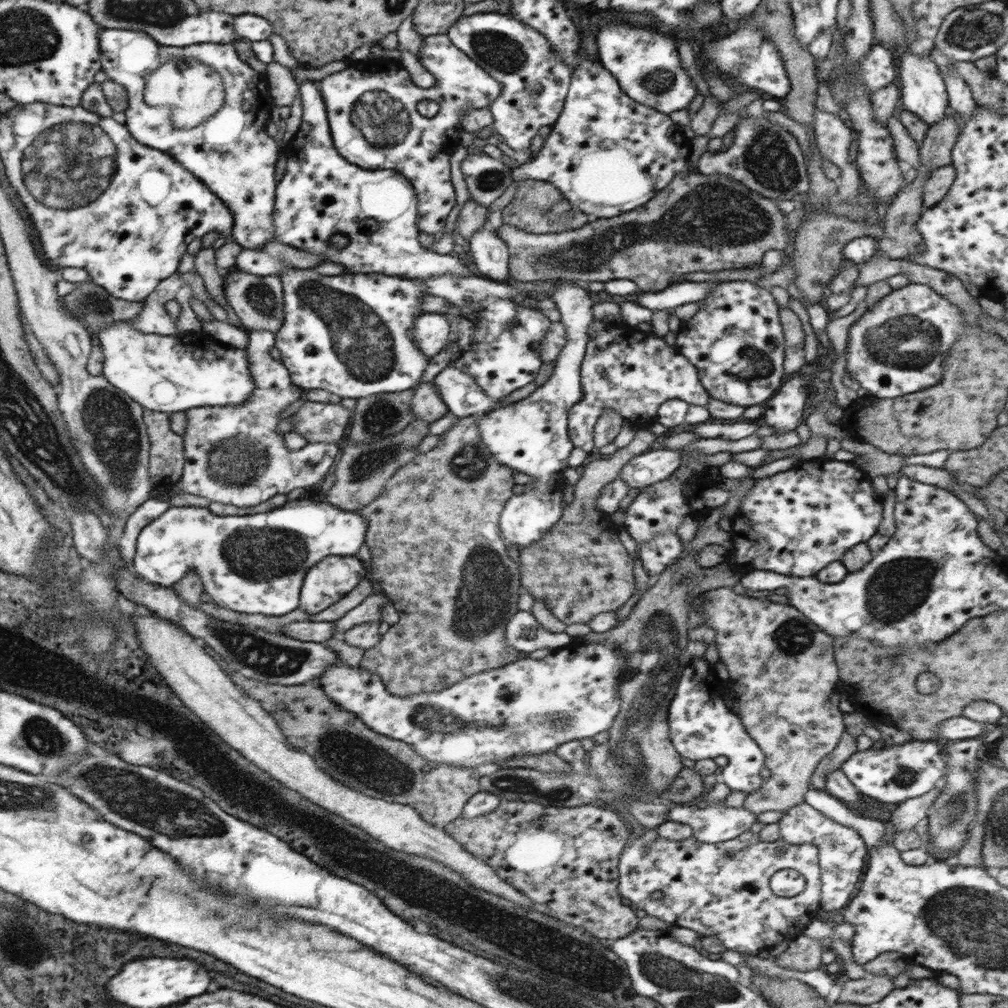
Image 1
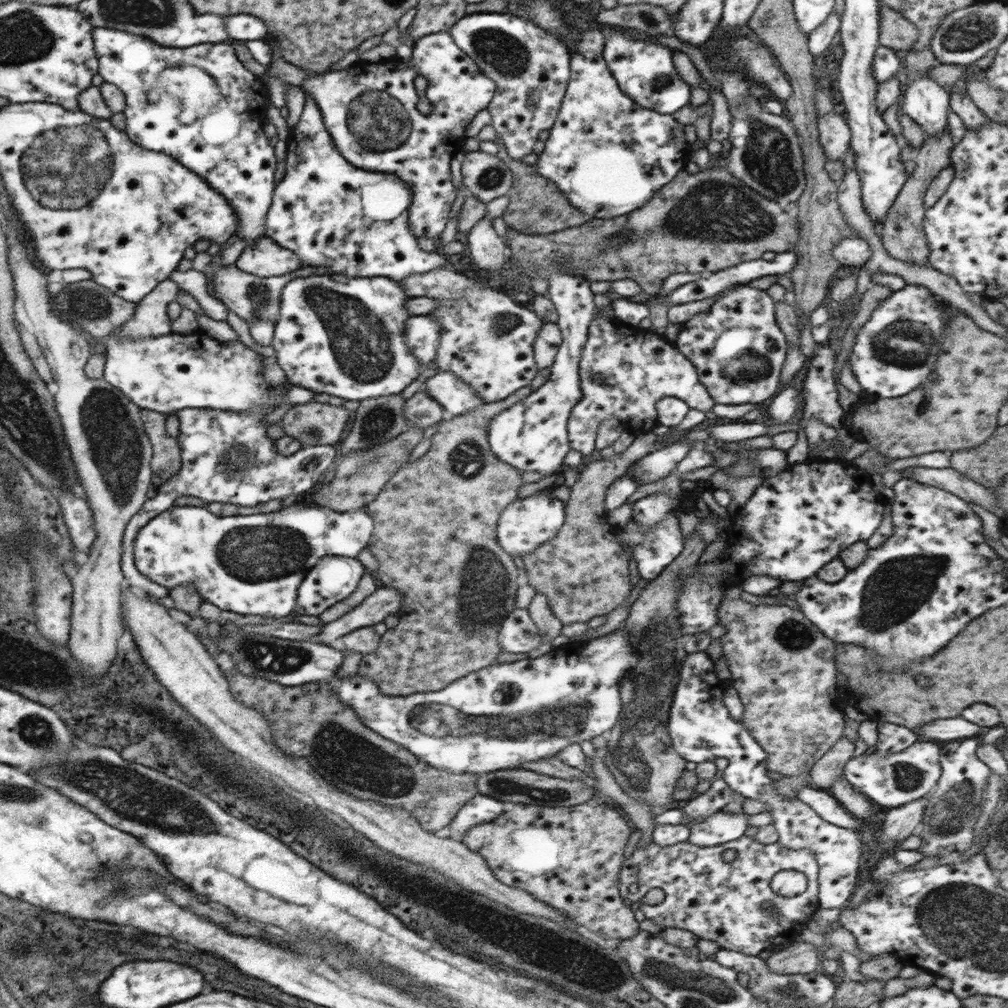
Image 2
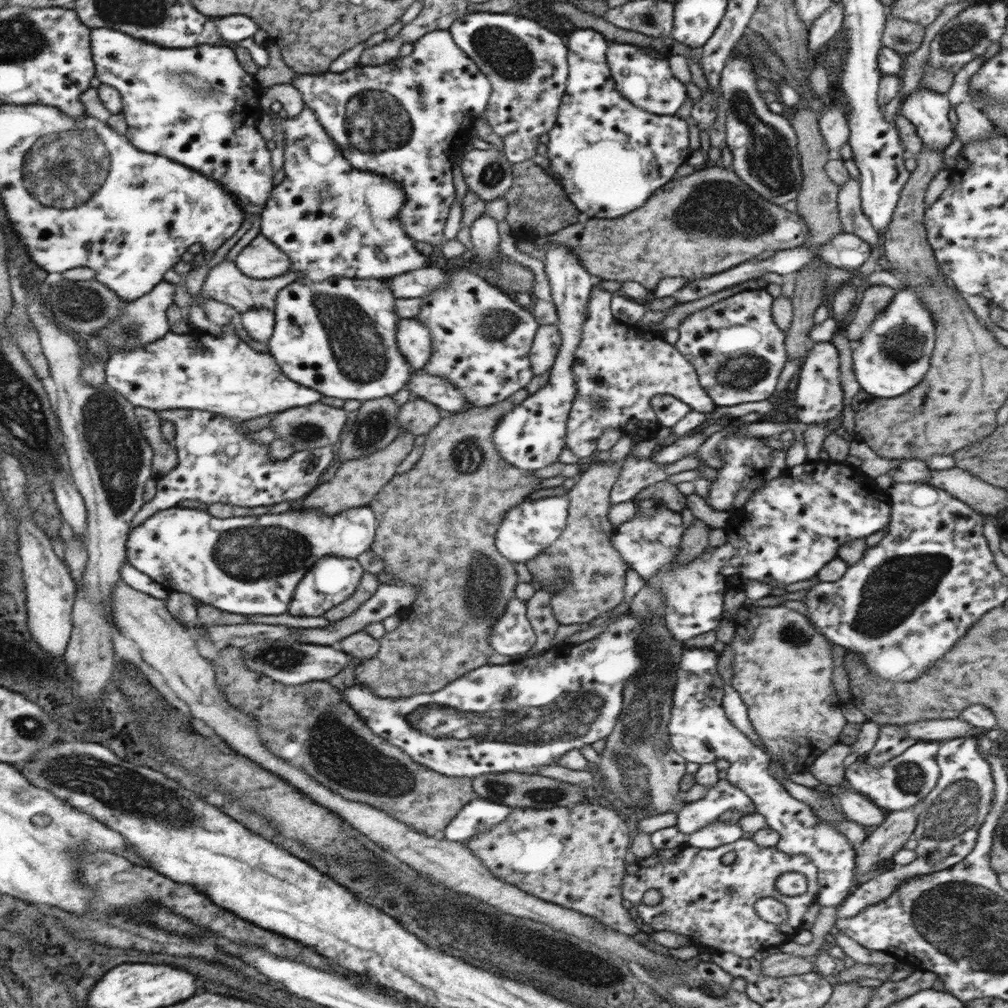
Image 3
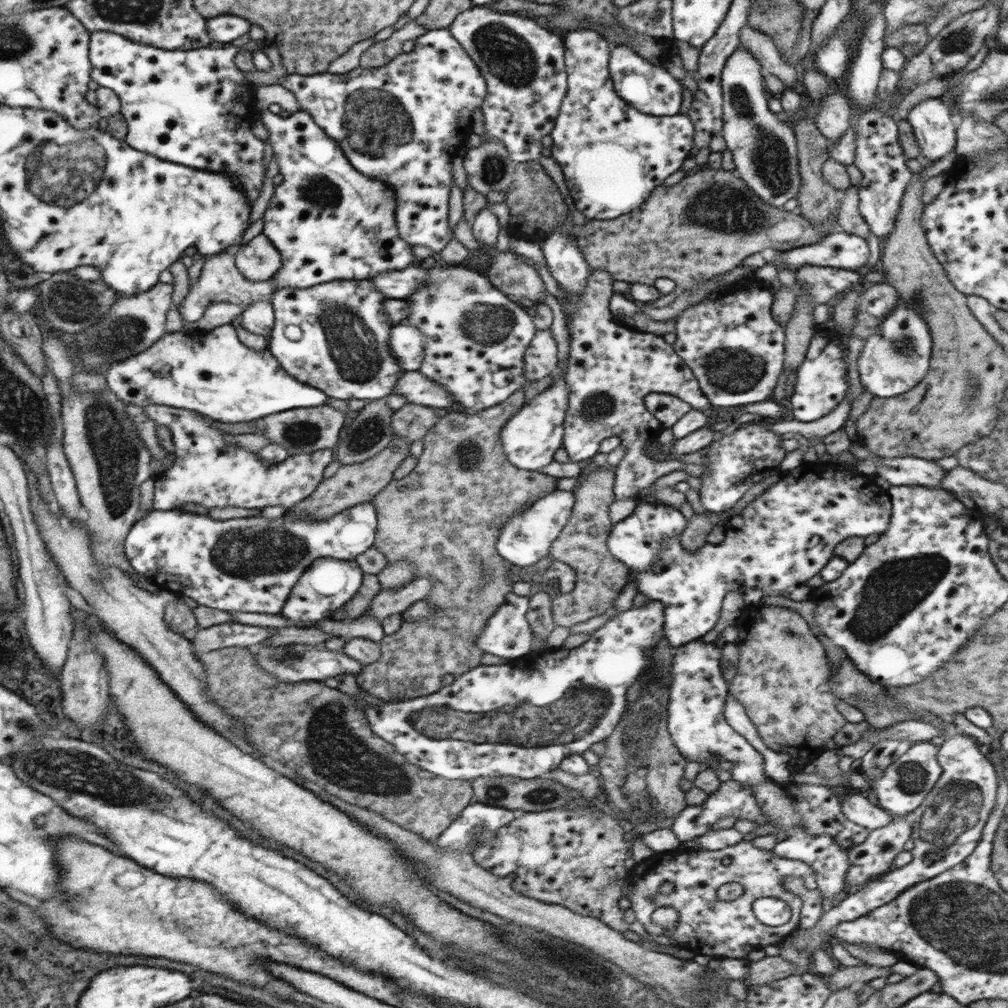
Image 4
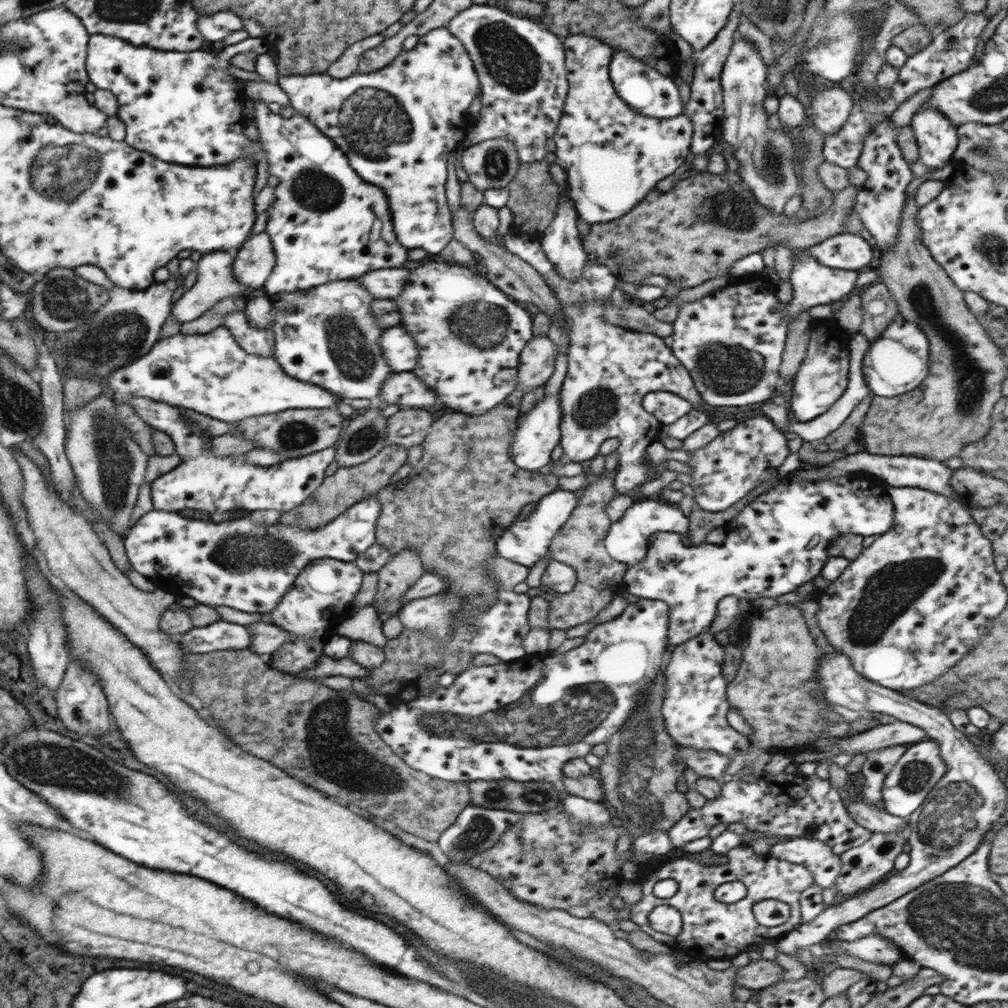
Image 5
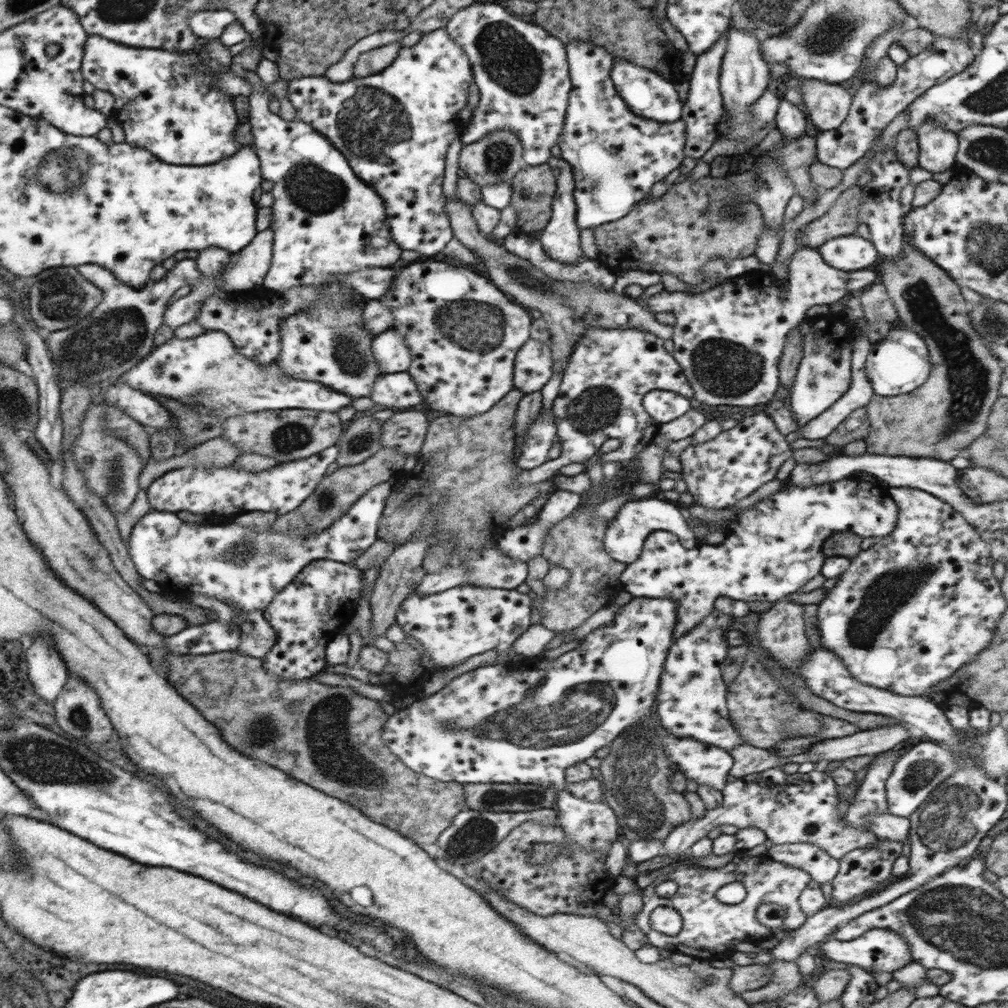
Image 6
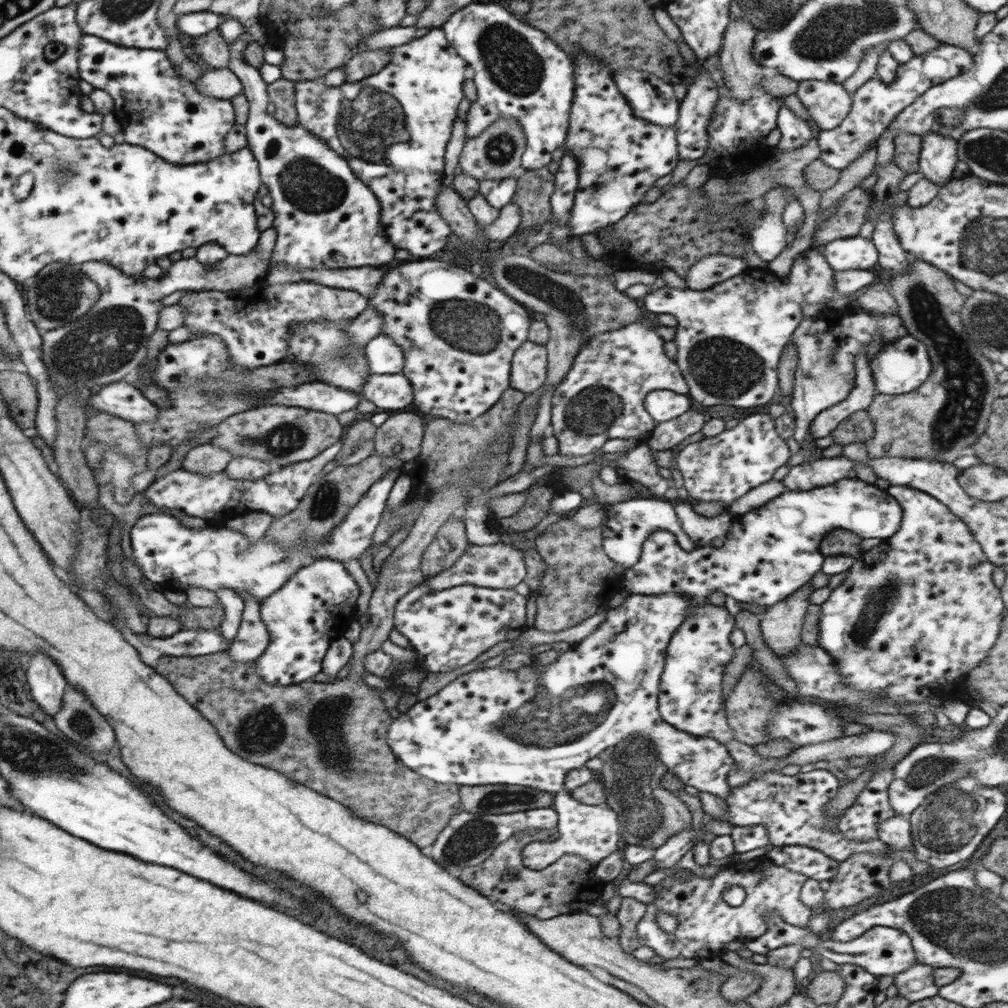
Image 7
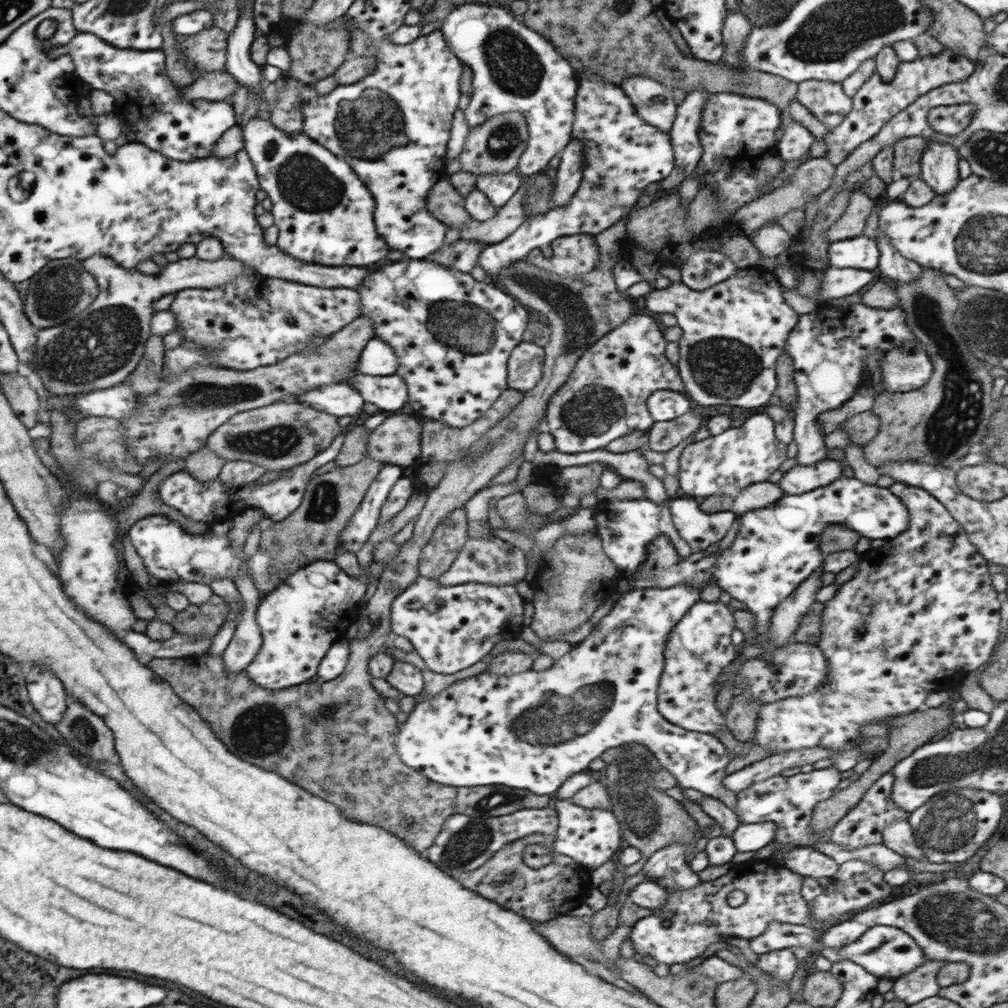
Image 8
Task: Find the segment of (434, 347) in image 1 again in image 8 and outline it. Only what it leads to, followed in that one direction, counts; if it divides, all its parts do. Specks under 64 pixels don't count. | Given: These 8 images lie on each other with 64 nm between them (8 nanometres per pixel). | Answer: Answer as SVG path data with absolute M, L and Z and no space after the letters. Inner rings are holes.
M378 337L369 340L361 350L358 370L367 375L396 375L398 357L388 343Z

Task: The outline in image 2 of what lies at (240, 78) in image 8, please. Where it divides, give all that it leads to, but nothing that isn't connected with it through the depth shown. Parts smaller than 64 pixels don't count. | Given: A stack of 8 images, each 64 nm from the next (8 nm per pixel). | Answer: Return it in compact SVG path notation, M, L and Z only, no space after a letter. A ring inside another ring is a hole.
M305 95L303 113L296 126L290 130L285 162L286 175L275 187L272 205L267 213L267 237L296 253L304 261L304 266L324 267L330 274L349 277L385 276L398 281L438 268L444 269L450 264L446 255L418 247L417 237L410 229L408 220L412 192L407 184L398 180L398 176L386 172L366 172L347 162L324 125L316 99L310 95Z

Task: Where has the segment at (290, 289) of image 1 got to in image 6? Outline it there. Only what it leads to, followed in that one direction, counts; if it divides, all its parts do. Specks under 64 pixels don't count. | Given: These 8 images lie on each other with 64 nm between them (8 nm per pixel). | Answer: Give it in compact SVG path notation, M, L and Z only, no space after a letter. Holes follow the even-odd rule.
M344 283L324 285L329 301L327 304L317 304L307 312L280 319L280 355L275 362L284 374L296 380L323 384L352 399L370 397L372 384L381 372L372 356L375 336L362 327L363 308L359 305L366 299L354 287Z

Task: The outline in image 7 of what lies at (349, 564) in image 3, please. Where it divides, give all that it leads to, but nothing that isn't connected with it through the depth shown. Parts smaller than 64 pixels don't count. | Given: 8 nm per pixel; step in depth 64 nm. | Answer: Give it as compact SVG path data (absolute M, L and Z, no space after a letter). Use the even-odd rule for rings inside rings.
M315 559L298 569L298 572L280 590L276 590L258 606L260 619L264 621L270 633L269 648L255 661L255 668L260 678L267 683L285 688L313 680L316 674L321 672L321 665L330 642L342 637L347 626L356 619L358 596L360 596L360 588L356 580L340 561Z

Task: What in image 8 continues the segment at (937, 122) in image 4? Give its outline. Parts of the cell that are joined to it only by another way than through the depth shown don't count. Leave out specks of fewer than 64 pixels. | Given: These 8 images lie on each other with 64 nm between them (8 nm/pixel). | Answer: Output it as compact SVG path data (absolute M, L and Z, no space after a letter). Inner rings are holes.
M928 140L921 158L920 178L938 196L946 196L959 182L957 150L954 146L940 141Z

